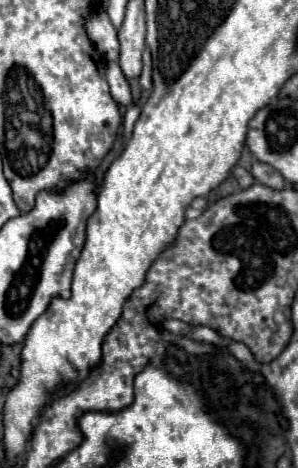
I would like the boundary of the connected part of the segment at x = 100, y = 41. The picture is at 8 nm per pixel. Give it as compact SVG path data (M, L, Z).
M98 11L92 13L88 23L86 23L86 33L92 39L92 43L96 45L96 49L110 61L116 61L120 55L120 47L118 47L118 37L116 37L116 29L110 23L106 11Z

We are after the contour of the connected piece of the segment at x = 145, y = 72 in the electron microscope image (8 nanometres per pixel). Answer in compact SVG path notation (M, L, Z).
M148 49L143 52L142 63L142 75L138 78L138 84L142 89L150 91L152 89L152 57L150 57Z

